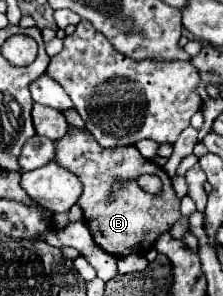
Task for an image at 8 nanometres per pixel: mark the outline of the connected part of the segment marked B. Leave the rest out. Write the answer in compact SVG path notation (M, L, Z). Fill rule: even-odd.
M69 128L69 132L55 142L55 150L57 150L57 158L55 162L61 164L63 168L67 168L69 172L73 172L81 184L83 184L83 194L79 198L79 206L83 208L85 212L85 220L87 220L87 226L91 230L91 236L95 240L95 244L99 248L103 248L105 252L109 252L111 256L115 258L123 258L123 256L129 256L129 254L139 254L139 256L145 256L149 252L149 248L155 244L155 240L163 234L163 232L169 232L169 228L181 218L181 212L179 212L179 198L175 196L173 192L173 186L171 186L171 180L167 178L165 170L161 166L155 166L151 160L145 160L139 150L135 146L123 146L123 148L101 148L97 144L97 140L93 140L93 136L89 132L83 132L83 130L77 130L77 128ZM141 174L155 174L161 178L161 184L163 184L163 190L159 194L147 194L143 192L141 188L137 188L137 184L133 182L135 178L139 178ZM113 180L129 180L129 186L127 190L119 190L117 192L117 200L109 200L109 184Z

